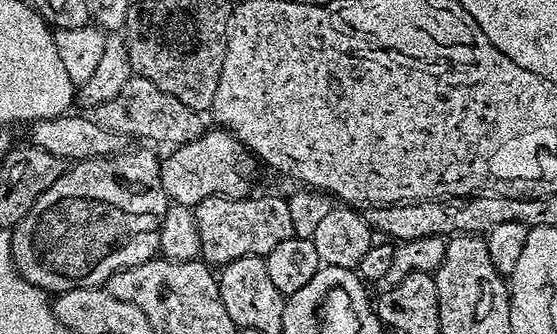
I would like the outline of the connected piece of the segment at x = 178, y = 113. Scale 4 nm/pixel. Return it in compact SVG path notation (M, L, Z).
M131 78L128 86L120 90L112 102L104 102L96 109L96 119L108 130L119 132L122 136L133 138L139 136L142 142L159 140L162 144L178 147L195 141L207 131L203 113L192 110L172 94L164 94L160 86L152 86L152 82L141 78Z

